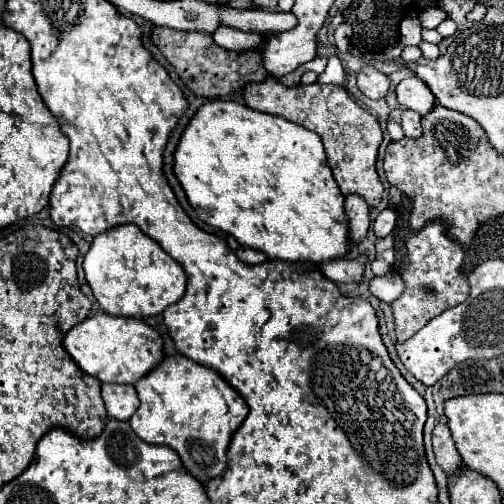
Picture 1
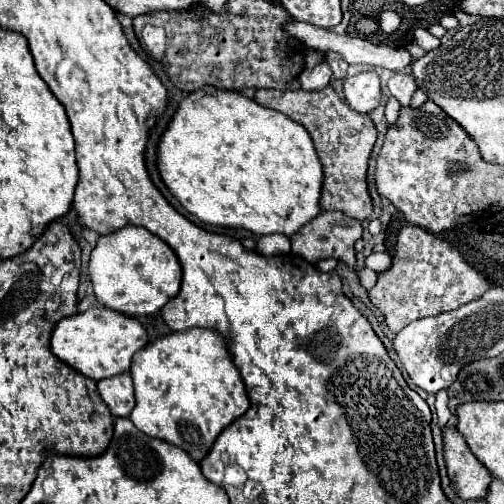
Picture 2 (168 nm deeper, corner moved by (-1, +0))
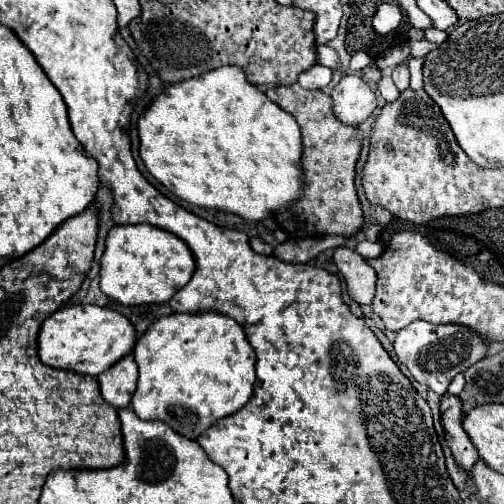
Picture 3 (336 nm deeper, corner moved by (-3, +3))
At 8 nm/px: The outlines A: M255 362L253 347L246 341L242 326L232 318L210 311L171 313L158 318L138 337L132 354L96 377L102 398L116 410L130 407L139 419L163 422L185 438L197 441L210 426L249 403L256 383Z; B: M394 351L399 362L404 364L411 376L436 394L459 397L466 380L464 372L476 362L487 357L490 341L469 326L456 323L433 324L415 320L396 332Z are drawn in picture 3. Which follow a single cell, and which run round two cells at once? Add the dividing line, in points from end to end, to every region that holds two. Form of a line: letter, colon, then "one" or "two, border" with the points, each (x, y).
A: two, border (132, 352), (137, 366), (137, 380), (136, 388), (130, 399), (130, 406)
B: two, border (463, 373), (460, 372), (448, 384), (443, 392), (444, 394)

